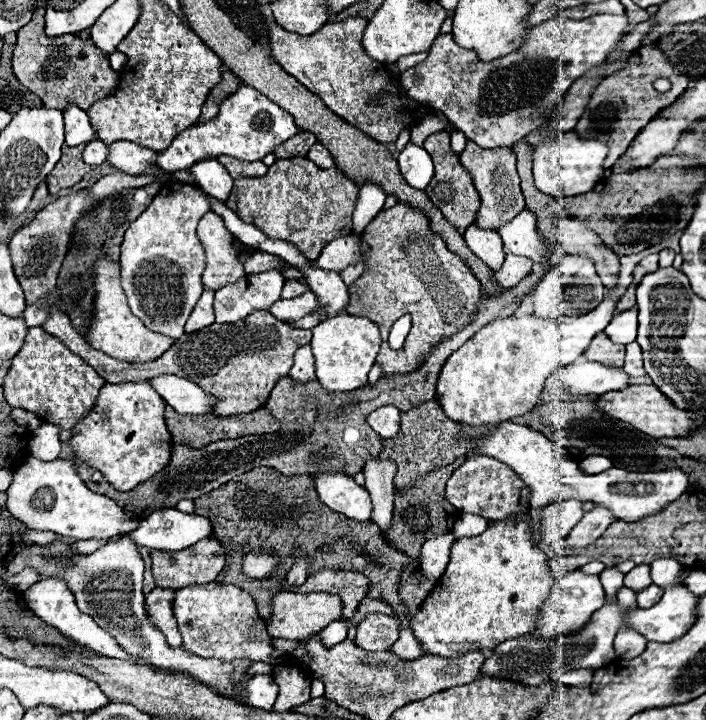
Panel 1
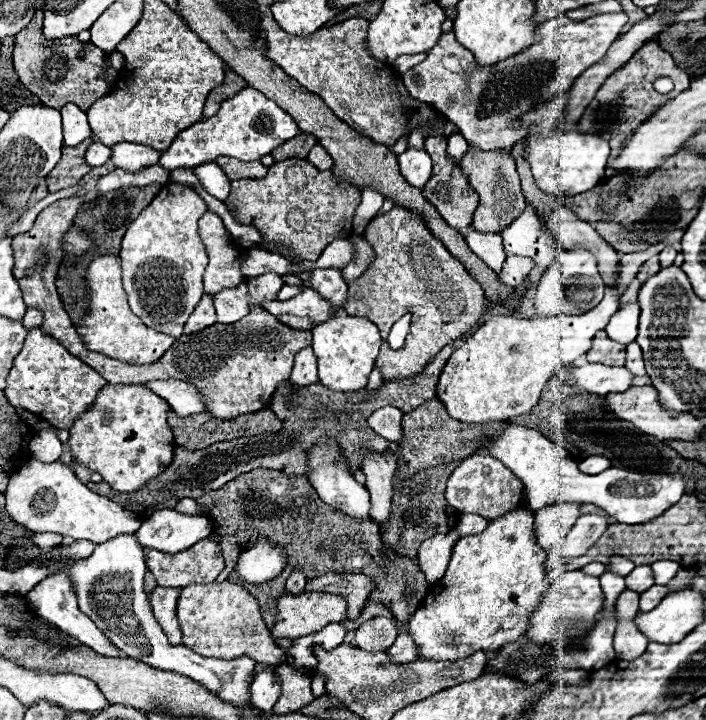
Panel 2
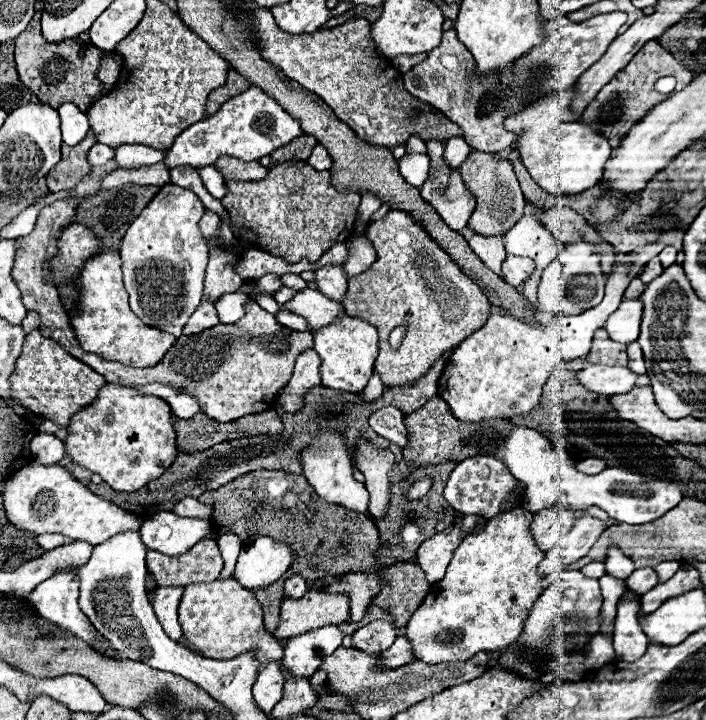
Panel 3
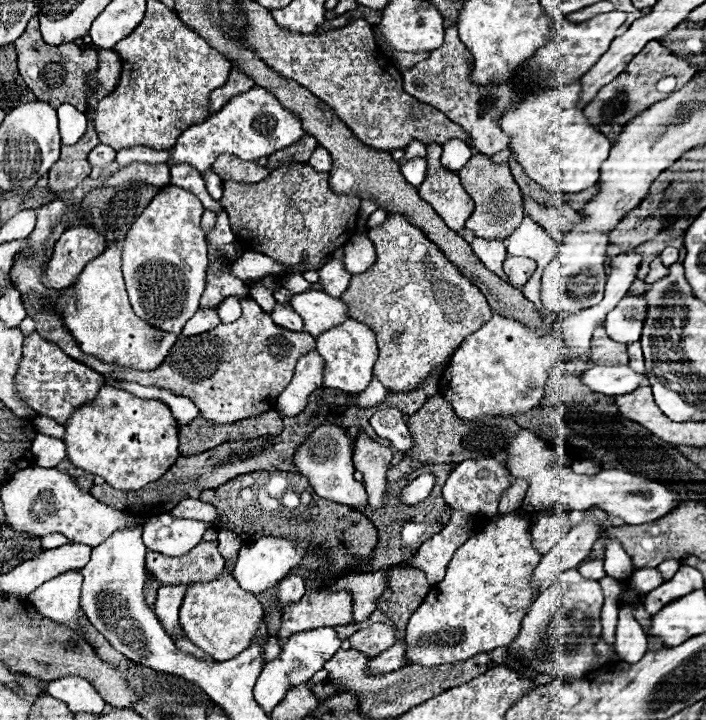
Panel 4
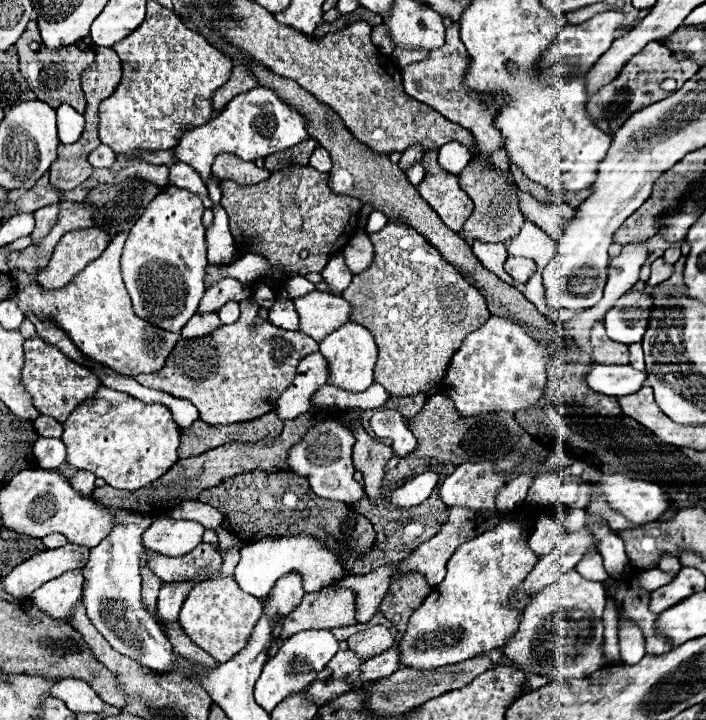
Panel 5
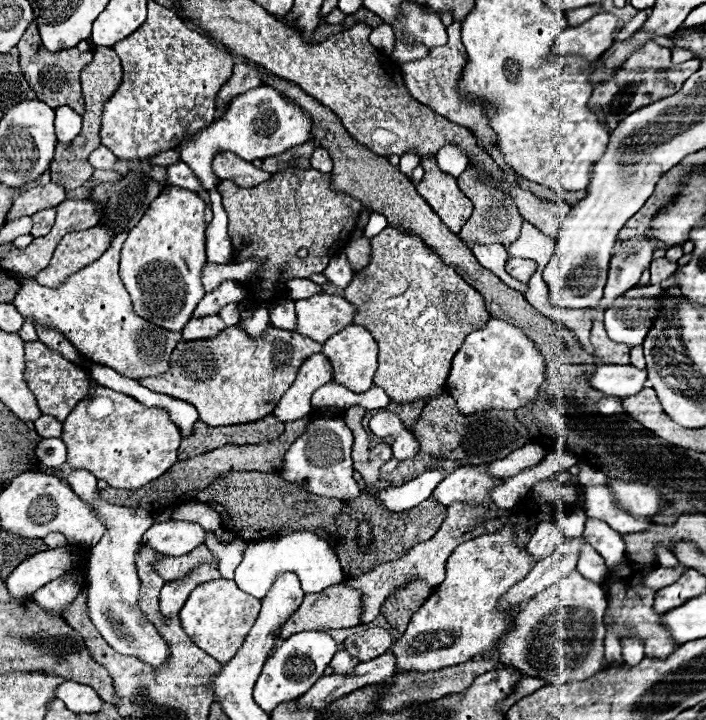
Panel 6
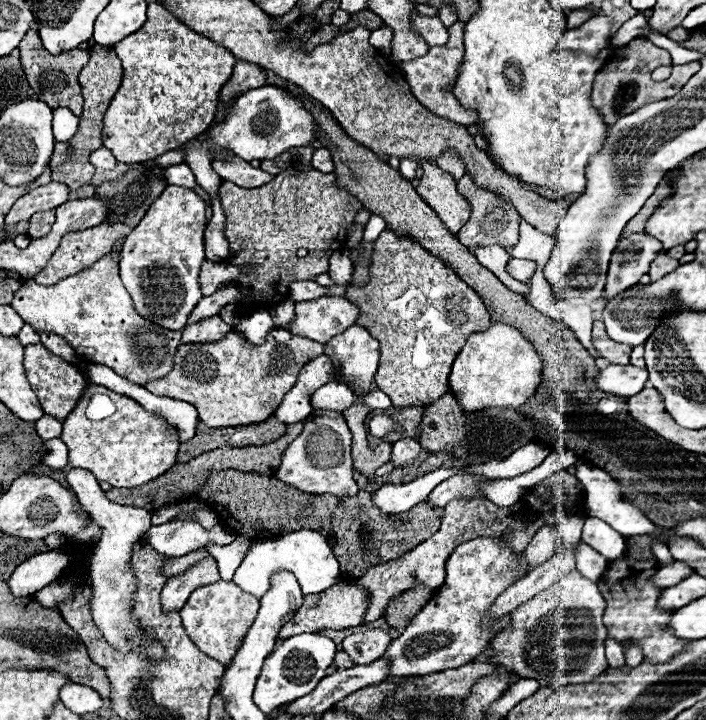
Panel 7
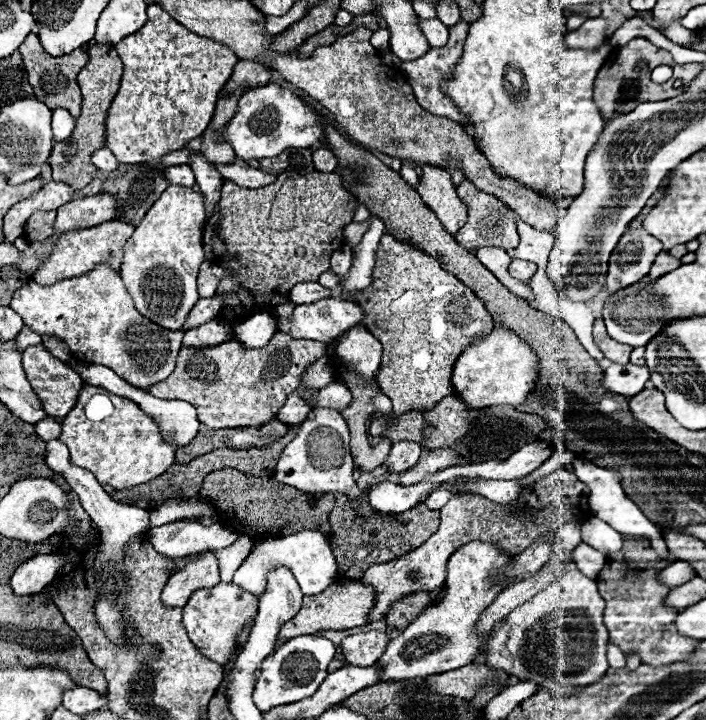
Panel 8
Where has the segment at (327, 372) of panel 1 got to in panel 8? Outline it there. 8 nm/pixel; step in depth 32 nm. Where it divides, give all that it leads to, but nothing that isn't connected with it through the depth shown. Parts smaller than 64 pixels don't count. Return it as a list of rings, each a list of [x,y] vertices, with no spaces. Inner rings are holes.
[[[356,326],[350,328],[346,336],[338,336],[328,346],[328,354],[340,358],[350,370],[370,378],[380,370],[382,344],[364,326]]]

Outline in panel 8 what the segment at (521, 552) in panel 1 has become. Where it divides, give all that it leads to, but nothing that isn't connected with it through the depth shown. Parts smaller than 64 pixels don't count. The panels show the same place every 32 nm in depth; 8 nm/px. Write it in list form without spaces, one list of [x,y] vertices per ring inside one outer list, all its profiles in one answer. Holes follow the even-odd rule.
[[[470,542],[456,550],[448,560],[448,578],[440,600],[432,602],[416,622],[412,622],[398,638],[390,640],[386,652],[378,658],[380,682],[426,678],[474,662],[486,636],[472,634],[472,626],[482,610],[494,602],[498,590],[502,590],[500,586],[492,586],[488,580],[510,560],[510,554],[504,554],[496,546],[484,542]]]

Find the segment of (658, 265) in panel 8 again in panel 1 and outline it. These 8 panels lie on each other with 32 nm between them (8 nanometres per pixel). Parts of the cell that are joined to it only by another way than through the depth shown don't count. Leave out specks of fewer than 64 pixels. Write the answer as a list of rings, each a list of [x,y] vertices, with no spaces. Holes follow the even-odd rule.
[[[650,254],[648,258],[644,258],[638,266],[636,266],[636,270],[634,270],[634,280],[642,280],[646,274],[650,274],[650,272],[656,272],[658,270],[658,254]]]

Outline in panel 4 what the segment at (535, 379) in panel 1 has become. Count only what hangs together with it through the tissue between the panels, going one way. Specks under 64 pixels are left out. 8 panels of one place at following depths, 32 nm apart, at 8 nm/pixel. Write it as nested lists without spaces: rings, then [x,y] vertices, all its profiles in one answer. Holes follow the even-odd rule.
[[[628,248],[622,254],[614,256],[610,262],[608,282],[604,298],[598,306],[572,314],[564,320],[554,322],[554,332],[540,336],[534,330],[528,330],[516,320],[502,318],[494,314],[480,330],[466,336],[460,348],[452,354],[442,378],[440,394],[450,400],[454,412],[464,420],[476,420],[480,416],[500,416],[500,414],[518,414],[528,412],[538,406],[544,396],[544,384],[548,370],[560,356],[580,356],[590,350],[590,338],[596,326],[600,326],[608,310],[616,308],[616,302],[624,298],[632,282],[636,280],[638,266],[642,264],[642,254],[638,248]]]

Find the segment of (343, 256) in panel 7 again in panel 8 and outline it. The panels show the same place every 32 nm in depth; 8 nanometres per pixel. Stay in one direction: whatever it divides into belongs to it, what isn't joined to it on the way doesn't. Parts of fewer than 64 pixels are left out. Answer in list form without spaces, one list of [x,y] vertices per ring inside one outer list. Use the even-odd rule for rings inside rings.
[[[342,246],[340,250],[334,252],[334,258],[332,258],[332,270],[338,274],[340,280],[348,274],[350,262],[352,262],[352,250],[350,250],[348,246]]]

